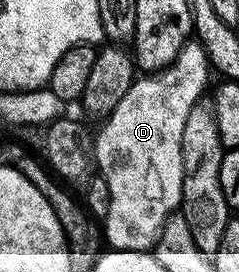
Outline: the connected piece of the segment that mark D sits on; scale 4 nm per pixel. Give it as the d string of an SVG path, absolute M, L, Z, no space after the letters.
M189 39L181 47L177 59L167 69L150 75L140 76L125 91L121 103L113 107L108 117L102 118L103 125L93 137L93 161L98 176L105 179L109 189L109 213L102 218L101 233L111 249L121 251L154 250L159 242L163 224L171 218L183 203L183 152L181 151L181 131L185 131L185 119L189 111L200 104L203 92L207 89L209 66L205 47L194 39Z

